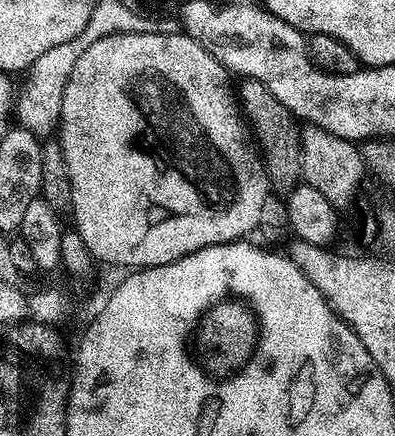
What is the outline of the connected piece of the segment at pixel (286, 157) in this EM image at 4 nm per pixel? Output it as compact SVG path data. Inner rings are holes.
M245 78L238 86L238 105L244 115L244 121L254 131L259 153L264 160L264 171L268 177L269 187L280 196L289 194L302 182L302 160L300 159L301 127L292 113L262 84L253 78ZM241 85L241 86L240 86ZM256 129L256 130L255 130ZM260 141L260 142L259 142Z

